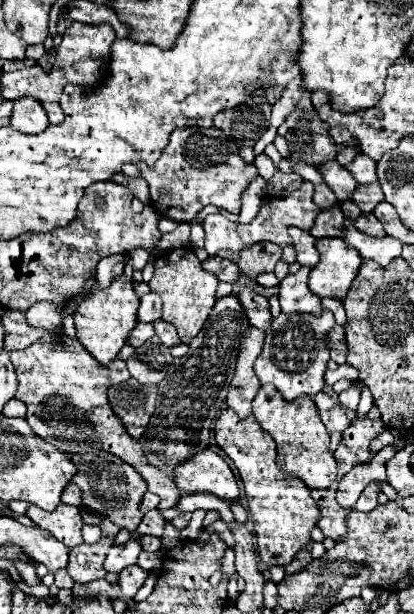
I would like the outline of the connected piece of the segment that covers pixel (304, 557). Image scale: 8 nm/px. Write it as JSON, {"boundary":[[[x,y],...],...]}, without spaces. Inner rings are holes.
{"boundary":[[[303,549],[301,553],[297,553],[297,559],[293,559],[293,563],[289,563],[289,565],[285,567],[285,573],[287,573],[287,575],[293,575],[293,573],[305,569],[305,567],[311,563],[311,559],[313,559],[313,557],[311,557],[309,549]]]}

